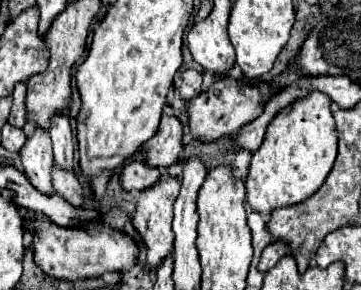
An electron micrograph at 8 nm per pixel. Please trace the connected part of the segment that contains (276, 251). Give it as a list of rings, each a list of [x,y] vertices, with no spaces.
[[[272,241],[264,253],[262,253],[262,259],[260,259],[260,271],[266,273],[270,271],[278,261],[280,257],[284,257],[288,253],[288,243],[286,241]]]

